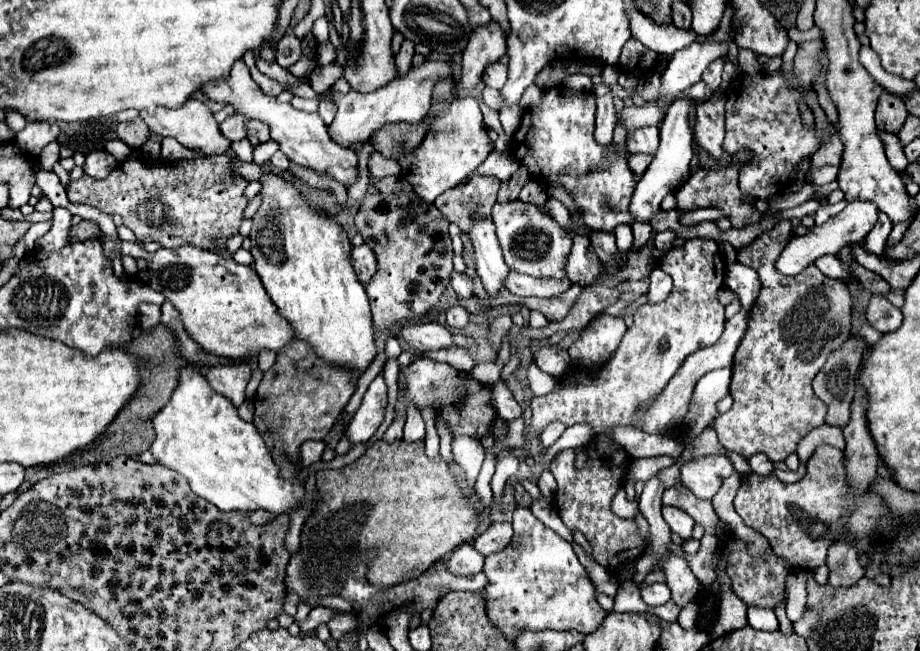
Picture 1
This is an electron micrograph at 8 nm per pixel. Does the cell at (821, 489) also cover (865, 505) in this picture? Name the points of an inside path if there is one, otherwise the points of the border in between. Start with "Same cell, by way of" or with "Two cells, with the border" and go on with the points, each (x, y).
Same cell, by way of (859, 503)

